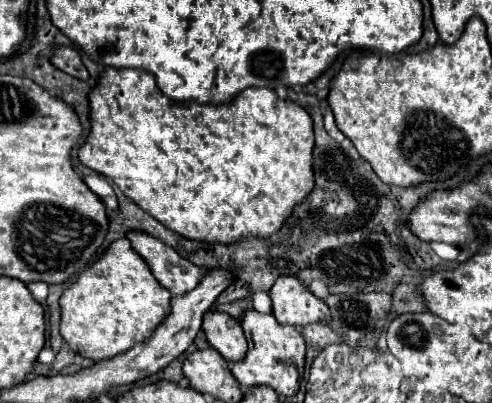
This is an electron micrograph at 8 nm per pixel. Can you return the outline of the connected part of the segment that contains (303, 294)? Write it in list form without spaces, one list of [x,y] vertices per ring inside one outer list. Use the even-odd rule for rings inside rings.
[[[280,276],[272,286],[270,298],[274,318],[284,326],[304,328],[314,322],[330,324],[332,320],[330,308],[294,276]]]

